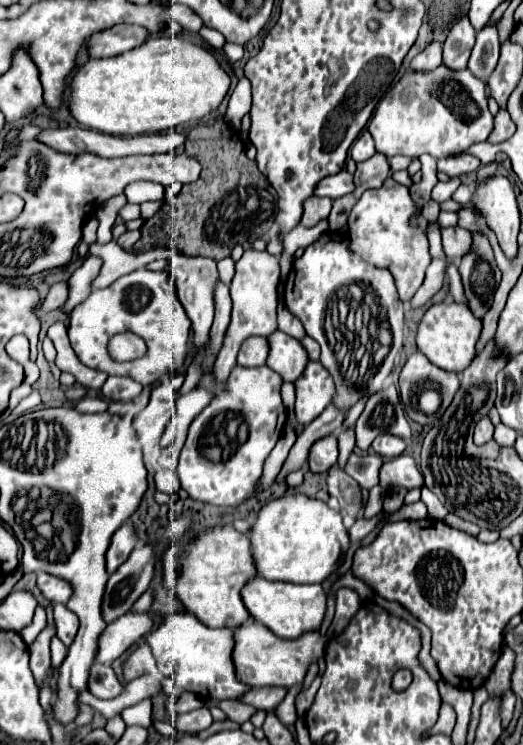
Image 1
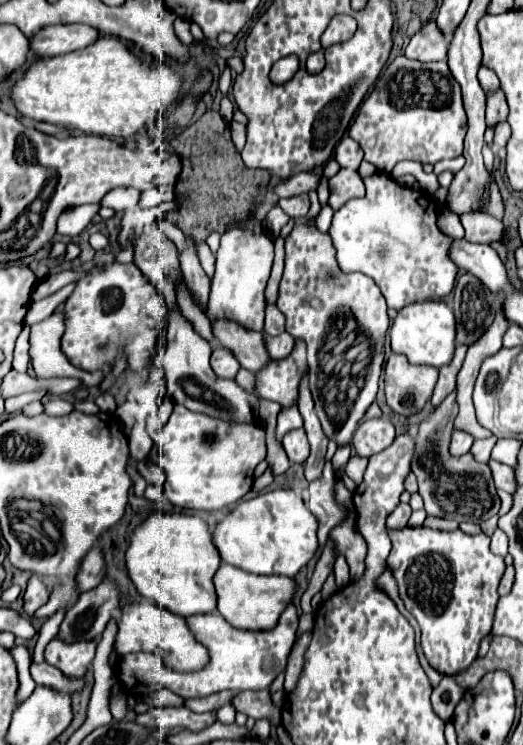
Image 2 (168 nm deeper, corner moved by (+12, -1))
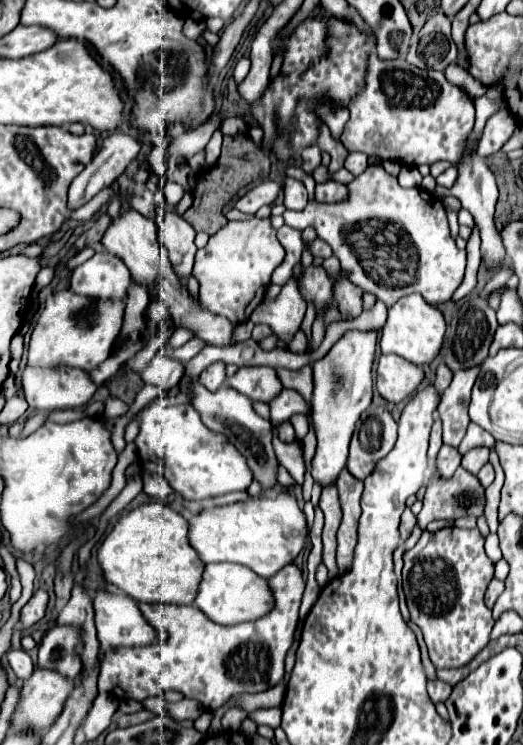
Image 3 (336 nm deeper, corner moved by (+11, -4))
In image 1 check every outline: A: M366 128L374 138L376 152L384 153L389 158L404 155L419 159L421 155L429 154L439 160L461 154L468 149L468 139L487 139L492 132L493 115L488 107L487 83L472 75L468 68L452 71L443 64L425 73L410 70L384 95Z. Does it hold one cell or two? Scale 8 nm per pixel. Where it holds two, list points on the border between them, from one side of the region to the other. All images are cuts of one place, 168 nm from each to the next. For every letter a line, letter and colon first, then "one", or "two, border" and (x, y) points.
A: one

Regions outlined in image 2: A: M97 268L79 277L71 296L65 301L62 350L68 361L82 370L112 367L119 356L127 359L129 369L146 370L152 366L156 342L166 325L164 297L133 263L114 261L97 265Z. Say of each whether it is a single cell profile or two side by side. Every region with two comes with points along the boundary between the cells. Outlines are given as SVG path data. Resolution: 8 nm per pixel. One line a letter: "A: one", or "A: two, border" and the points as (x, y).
A: one

